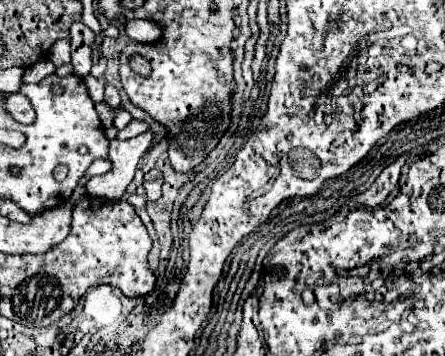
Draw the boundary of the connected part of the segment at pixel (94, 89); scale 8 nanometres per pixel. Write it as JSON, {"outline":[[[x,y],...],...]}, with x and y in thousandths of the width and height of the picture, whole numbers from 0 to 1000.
{"outline":[[[198,213],[193,225],[189,225],[189,236],[193,236],[193,247],[198,247],[198,264],[202,264],[202,275],[211,281],[211,292],[225,292],[229,281],[234,281],[234,225],[216,225],[216,219],[207,219],[207,213]]]}

